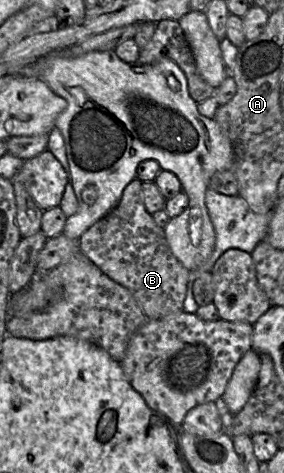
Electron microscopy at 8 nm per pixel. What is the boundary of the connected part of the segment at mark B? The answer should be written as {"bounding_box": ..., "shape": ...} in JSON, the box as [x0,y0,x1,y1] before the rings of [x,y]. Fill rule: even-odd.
{"bounding_box":[79,180,189,319],"shape":[[[132,180],[124,189],[118,205],[90,226],[79,238],[80,250],[111,279],[126,287],[135,297],[148,319],[158,319],[184,311],[189,270],[172,253],[165,230],[159,227],[144,206],[142,181]]]}

